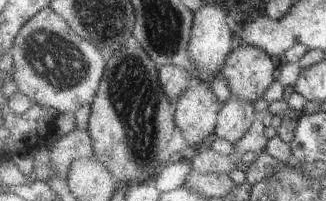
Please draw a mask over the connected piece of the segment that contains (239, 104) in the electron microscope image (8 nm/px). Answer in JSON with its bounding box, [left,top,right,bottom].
[214,96,259,143]

